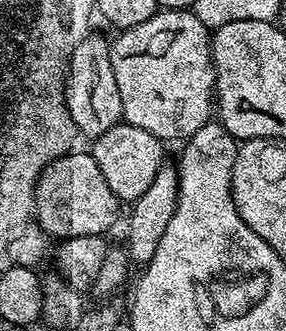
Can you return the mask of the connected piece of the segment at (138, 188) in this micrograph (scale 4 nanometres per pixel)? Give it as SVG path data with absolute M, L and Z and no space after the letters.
M121 122L105 134L94 137L93 146L90 145L91 157L97 162L97 167L101 170L105 182L109 182L109 190L120 202L133 202L149 190L157 170L165 162L163 156L164 141L158 140L149 130L141 130L141 126L133 126L126 122Z

